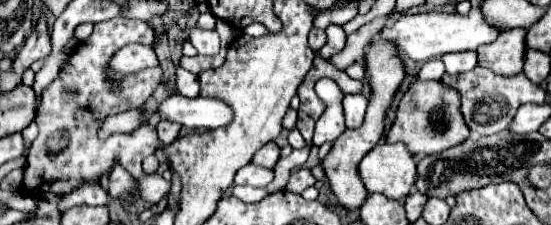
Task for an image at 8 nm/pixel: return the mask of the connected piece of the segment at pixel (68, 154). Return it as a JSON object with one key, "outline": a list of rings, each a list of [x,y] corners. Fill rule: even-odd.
{"outline":[[[113,17],[113,19],[101,21],[101,23],[97,23],[97,25],[93,27],[93,33],[89,35],[89,39],[81,41],[81,43],[79,43],[79,49],[75,49],[75,51],[73,51],[73,55],[71,55],[71,61],[69,61],[69,65],[65,65],[65,67],[61,69],[61,73],[57,75],[57,79],[55,79],[55,81],[53,81],[53,83],[51,83],[51,85],[49,85],[49,87],[45,89],[45,97],[43,97],[43,103],[41,103],[41,109],[39,109],[39,117],[37,117],[37,123],[39,123],[39,135],[37,135],[37,139],[33,141],[33,145],[31,145],[31,151],[29,151],[29,155],[27,155],[27,171],[35,171],[35,173],[39,173],[39,175],[43,177],[43,181],[45,181],[45,183],[49,183],[49,191],[53,191],[53,193],[57,193],[57,195],[65,195],[65,193],[69,193],[69,191],[73,191],[73,189],[77,189],[77,187],[81,187],[81,185],[85,185],[85,183],[95,183],[95,181],[99,181],[103,173],[107,173],[107,171],[109,171],[109,169],[111,169],[111,167],[113,167],[115,163],[119,163],[119,165],[123,165],[123,167],[125,167],[125,169],[127,169],[127,171],[129,171],[129,173],[131,173],[131,175],[133,175],[135,179],[139,179],[139,181],[141,181],[141,195],[143,195],[143,199],[145,199],[145,201],[149,201],[149,203],[159,203],[159,201],[161,201],[163,197],[167,197],[167,195],[169,195],[169,191],[171,191],[171,181],[165,181],[163,177],[151,177],[151,175],[145,175],[145,173],[143,173],[143,169],[141,169],[141,161],[143,161],[143,157],[147,157],[147,155],[151,155],[151,153],[155,153],[155,149],[157,149],[157,147],[161,145],[161,141],[159,141],[159,137],[157,137],[157,131],[155,131],[155,129],[137,129],[137,131],[133,131],[133,133],[123,133],[123,135],[113,135],[113,137],[109,137],[107,141],[97,141],[97,129],[99,129],[99,125],[101,125],[101,121],[103,121],[103,117],[105,117],[105,115],[111,115],[111,113],[121,113],[121,111],[129,111],[129,109],[137,109],[137,107],[141,107],[141,105],[143,105],[143,103],[145,103],[145,101],[147,101],[147,99],[149,99],[149,97],[153,95],[153,91],[155,91],[155,89],[157,89],[157,87],[159,87],[159,85],[163,83],[163,79],[165,79],[165,77],[163,77],[163,69],[161,69],[161,67],[155,67],[155,69],[145,69],[145,71],[141,71],[141,73],[137,73],[137,75],[129,75],[129,77],[115,77],[115,75],[107,75],[107,73],[105,73],[105,65],[107,65],[107,61],[109,61],[109,59],[113,57],[115,49],[121,49],[123,45],[129,45],[129,43],[141,43],[141,45],[153,45],[153,39],[155,39],[155,33],[153,33],[153,29],[151,29],[151,27],[147,25],[147,23],[143,23],[143,21],[137,21],[137,19],[125,19],[125,17]],[[91,95],[99,95],[99,97],[101,97],[101,101],[97,103],[97,109],[95,109],[95,111],[91,111],[91,107],[89,107],[89,105],[91,105]],[[59,131],[65,131],[65,133],[67,133],[67,137],[69,137],[69,143],[67,143],[67,147],[65,147],[63,151],[59,151],[59,153],[51,153],[51,151],[47,149],[47,145],[45,145],[45,143],[47,143],[49,135],[53,135],[53,133],[59,133]]]}

